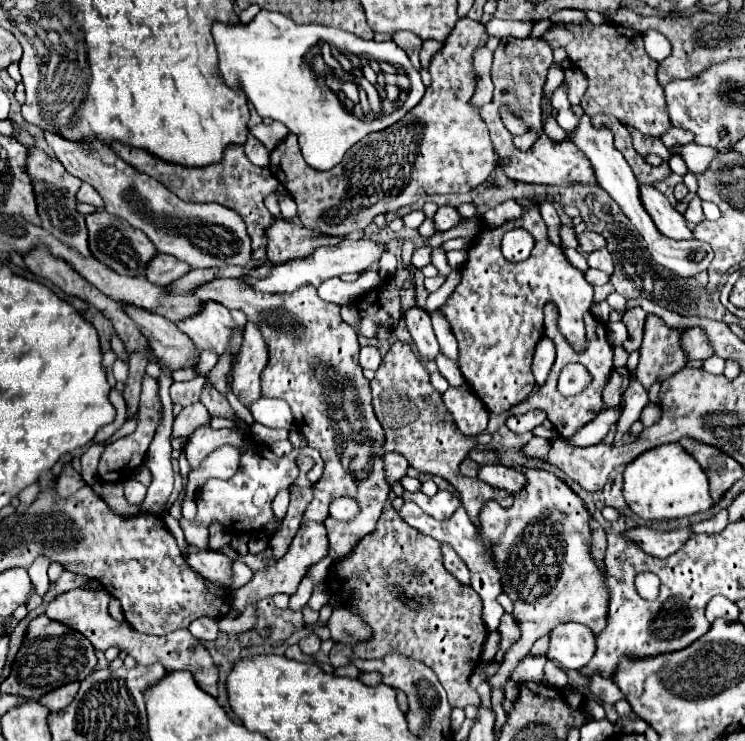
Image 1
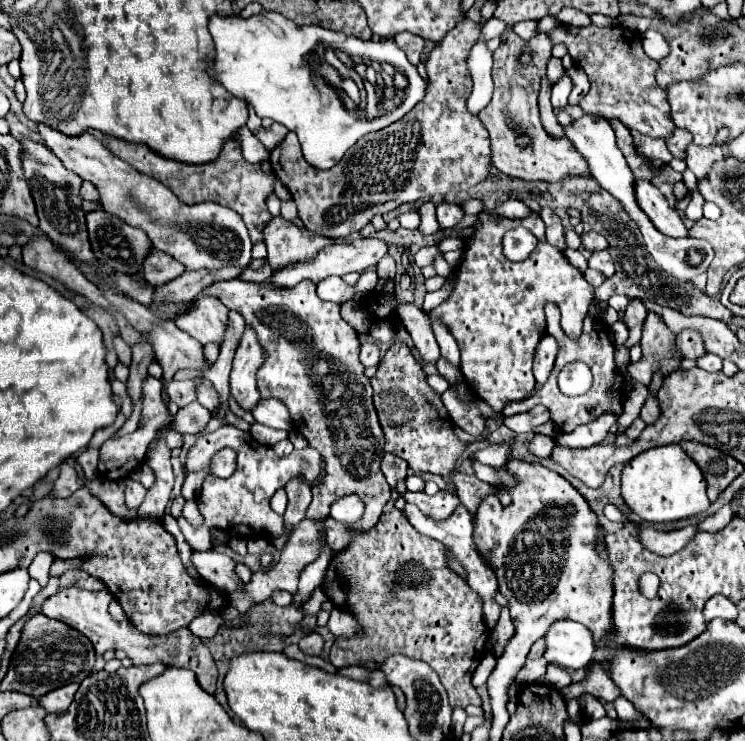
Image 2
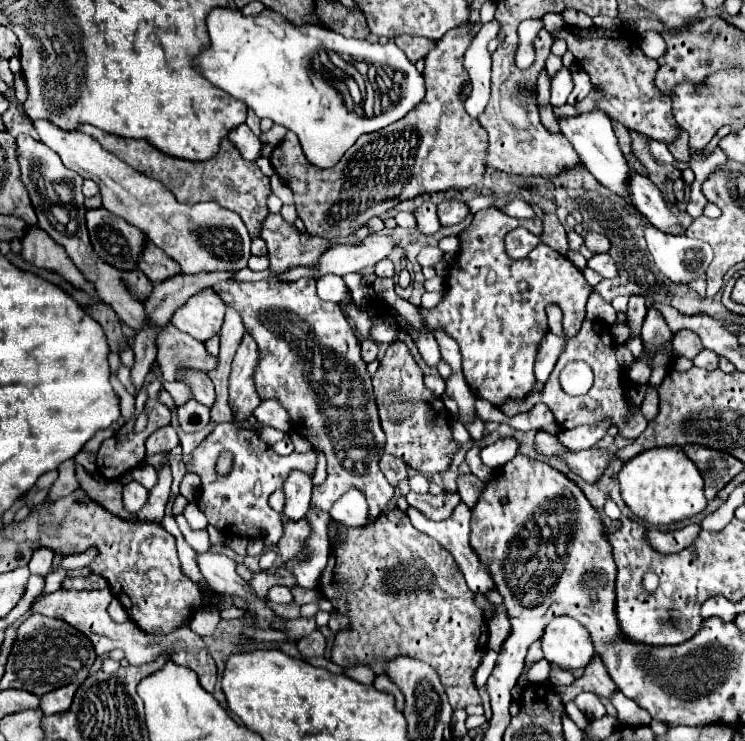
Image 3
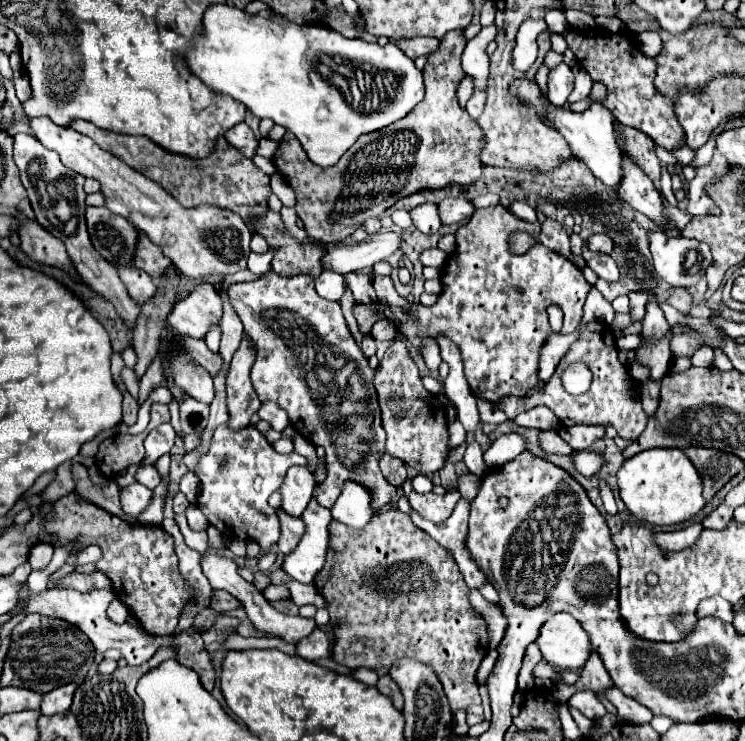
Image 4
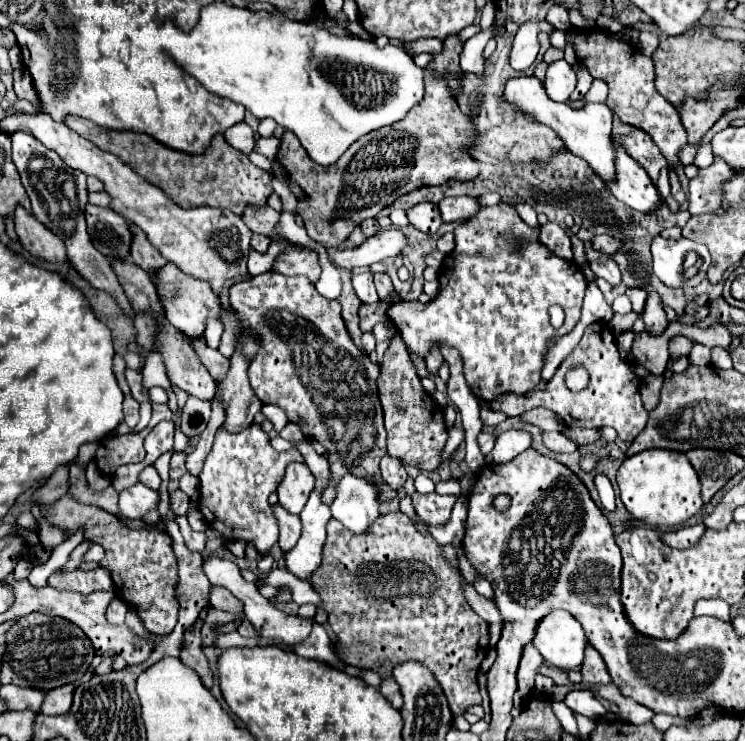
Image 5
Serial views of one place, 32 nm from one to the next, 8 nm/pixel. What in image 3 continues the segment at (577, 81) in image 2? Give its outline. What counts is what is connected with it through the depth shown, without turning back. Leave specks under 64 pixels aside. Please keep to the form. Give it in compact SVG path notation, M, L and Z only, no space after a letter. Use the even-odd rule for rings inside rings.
M578 64L570 66L570 72L572 72L572 78L574 78L574 90L568 96L568 104L576 104L576 102L580 102L582 98L586 98L590 94L592 82L588 80L588 74Z

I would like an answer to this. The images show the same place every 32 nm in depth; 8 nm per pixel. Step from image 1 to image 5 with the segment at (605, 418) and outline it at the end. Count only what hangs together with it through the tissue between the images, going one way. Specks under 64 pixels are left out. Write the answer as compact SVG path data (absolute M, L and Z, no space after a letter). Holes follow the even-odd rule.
M566 428L566 436L570 436L574 442L578 442L578 446L586 446L594 440L600 438L600 430L594 428Z

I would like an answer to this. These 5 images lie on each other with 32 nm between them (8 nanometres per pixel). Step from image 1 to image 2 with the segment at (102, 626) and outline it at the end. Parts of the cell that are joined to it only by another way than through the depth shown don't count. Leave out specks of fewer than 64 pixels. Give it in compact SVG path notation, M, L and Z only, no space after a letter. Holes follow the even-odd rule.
M66 588L66 590L58 590L50 598L46 598L46 602L38 608L38 612L44 614L44 616L48 616L48 618L62 620L68 626L80 630L86 638L90 638L90 642L96 648L96 654L104 654L106 650L124 650L126 656L136 666L138 664L164 662L168 666L188 668L188 670L192 670L196 674L198 684L208 694L214 694L214 690L216 690L216 678L218 678L216 662L214 662L208 646L198 636L194 636L188 628L180 628L180 630L170 632L166 636L140 634L132 622L128 622L128 620L124 620L124 622L112 620L112 616L108 614L110 600L112 598L110 598L110 592L108 590L88 592L88 590L78 590L78 588Z

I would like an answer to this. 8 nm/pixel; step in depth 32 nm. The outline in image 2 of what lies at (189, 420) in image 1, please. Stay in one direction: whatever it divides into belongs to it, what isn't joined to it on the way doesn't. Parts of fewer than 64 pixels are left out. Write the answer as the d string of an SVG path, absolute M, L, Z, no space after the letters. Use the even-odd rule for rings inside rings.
M190 402L188 406L180 408L178 414L174 416L174 430L180 434L188 434L188 432L196 434L206 428L210 418L212 418L212 414L208 408L204 408L198 402Z

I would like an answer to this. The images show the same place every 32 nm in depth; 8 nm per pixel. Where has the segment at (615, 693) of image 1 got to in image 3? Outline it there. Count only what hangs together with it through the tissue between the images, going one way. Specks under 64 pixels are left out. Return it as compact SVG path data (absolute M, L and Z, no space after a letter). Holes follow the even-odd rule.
M592 656L592 660L588 662L588 666L584 668L584 674L572 686L554 688L554 692L560 696L560 700L564 700L564 704L570 702L580 692L594 692L596 696L610 698L610 694L614 690L616 690L616 684L608 676L608 672L606 672L600 656Z

